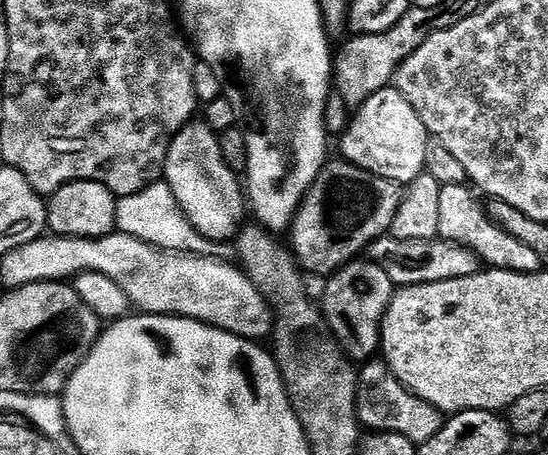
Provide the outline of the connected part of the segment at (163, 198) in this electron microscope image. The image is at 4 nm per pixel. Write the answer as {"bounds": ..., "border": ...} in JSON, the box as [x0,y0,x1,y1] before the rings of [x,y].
{"bounds":[117,179,235,262],"border":[[[159,179],[154,184],[144,187],[136,195],[128,195],[118,201],[117,228],[130,237],[138,237],[151,243],[174,243],[170,241],[186,241],[185,248],[201,257],[216,257],[219,261],[229,262],[235,256],[233,244],[210,241],[200,234],[196,227],[185,217],[184,211],[177,205],[172,191],[165,180]]]}

